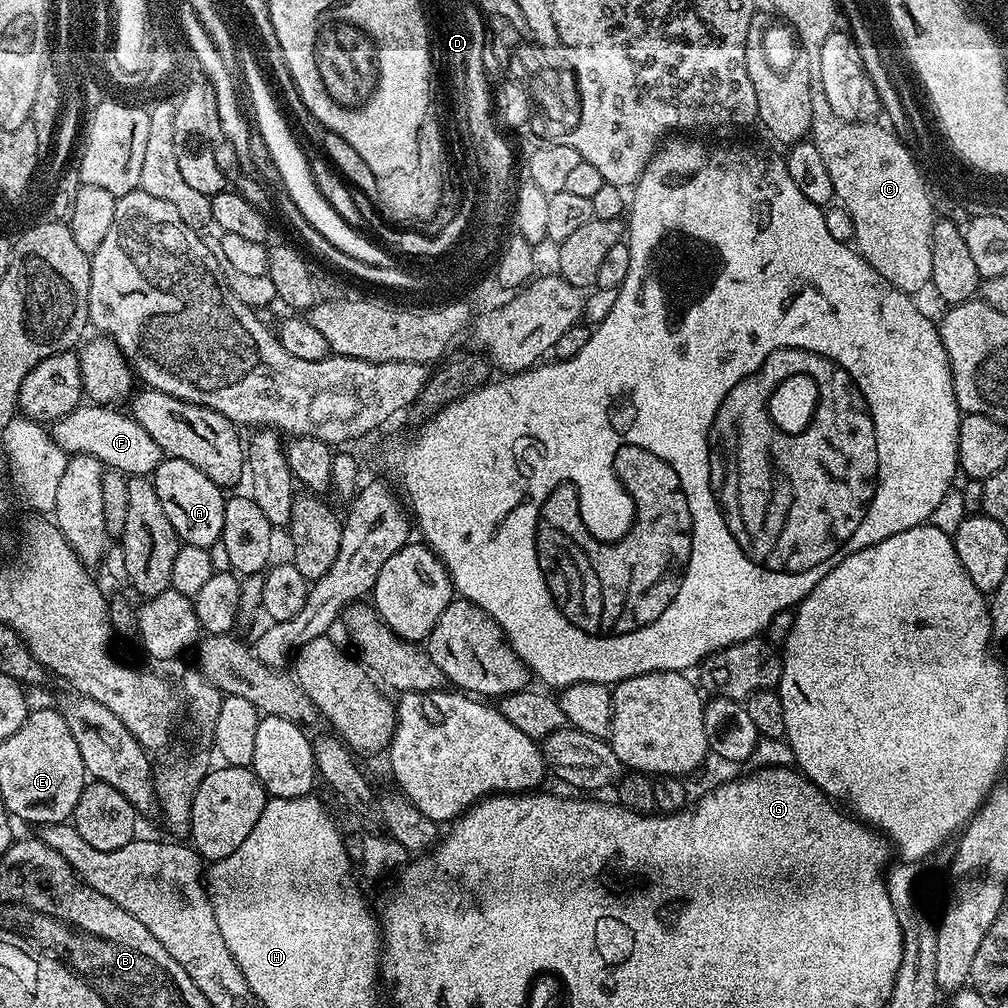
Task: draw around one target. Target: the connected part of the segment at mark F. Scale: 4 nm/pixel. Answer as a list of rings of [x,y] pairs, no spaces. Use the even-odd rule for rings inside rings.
[[[95,402],[81,403],[70,414],[51,421],[52,440],[68,456],[93,456],[98,458],[105,469],[119,472],[125,477],[151,477],[161,460],[165,459],[163,450],[138,426],[138,422],[127,411],[119,412],[116,406],[105,406]]]

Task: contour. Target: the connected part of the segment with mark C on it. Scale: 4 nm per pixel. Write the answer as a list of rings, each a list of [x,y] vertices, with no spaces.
[[[826,96],[813,98],[813,120],[810,139],[818,146],[826,170],[830,170],[830,182],[834,182],[835,199],[852,219],[854,247],[864,257],[871,268],[886,282],[898,290],[917,294],[932,283],[932,226],[934,223],[934,201],[925,199],[924,188],[916,180],[916,168],[908,164],[904,148],[900,148],[888,133],[878,128],[860,127],[856,124],[840,124]]]

